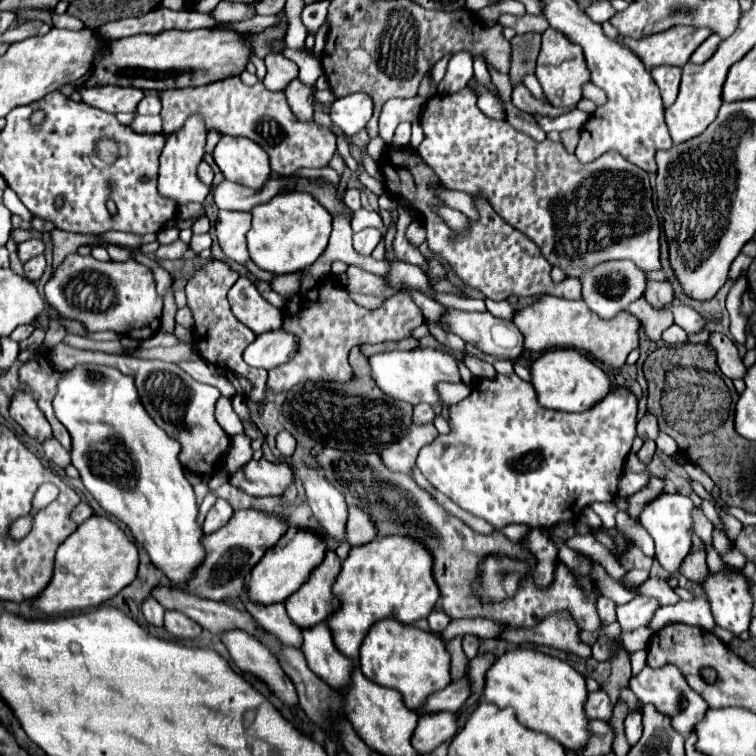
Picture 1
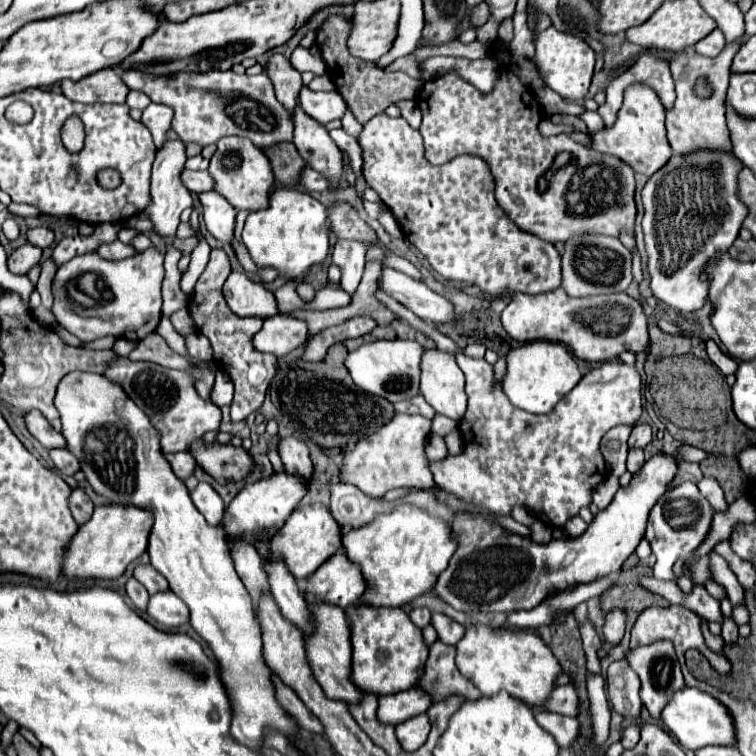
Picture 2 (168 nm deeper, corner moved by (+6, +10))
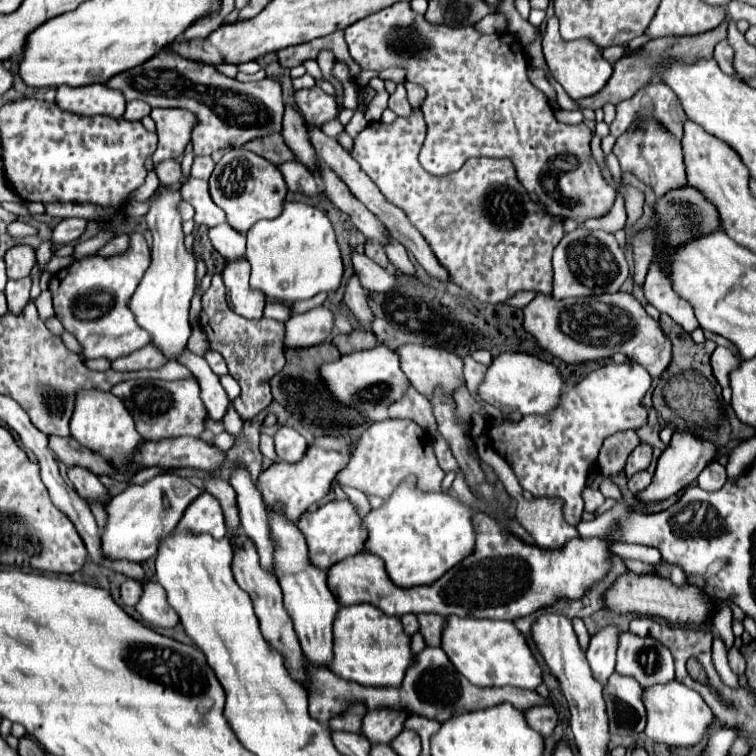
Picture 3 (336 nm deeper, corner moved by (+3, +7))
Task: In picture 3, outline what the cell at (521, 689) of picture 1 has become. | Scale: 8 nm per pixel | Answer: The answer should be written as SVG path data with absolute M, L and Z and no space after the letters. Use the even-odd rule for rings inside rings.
M447 617L441 633L441 649L445 649L455 669L479 687L519 687L535 689L541 685L541 667L529 651L529 645L521 631L509 621L471 619L471 617Z

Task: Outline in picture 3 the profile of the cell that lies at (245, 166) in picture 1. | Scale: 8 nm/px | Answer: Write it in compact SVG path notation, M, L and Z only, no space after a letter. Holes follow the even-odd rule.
M241 147L241 149L227 151L223 159L215 165L213 175L209 179L209 191L213 203L217 203L217 207L225 211L227 223L235 231L247 233L249 227L253 227L257 221L275 219L281 215L285 195L287 195L287 185L283 181L283 175L273 163Z

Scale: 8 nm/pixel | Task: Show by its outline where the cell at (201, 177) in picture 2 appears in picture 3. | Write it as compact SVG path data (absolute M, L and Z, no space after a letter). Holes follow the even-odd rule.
M169 159L169 161L161 161L155 165L155 173L157 173L157 179L163 183L163 185L171 185L171 183L183 183L183 175L181 175L181 167L177 161Z

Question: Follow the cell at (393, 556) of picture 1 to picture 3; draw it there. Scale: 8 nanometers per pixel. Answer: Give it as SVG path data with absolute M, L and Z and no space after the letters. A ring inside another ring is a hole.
M407 477L379 509L373 509L365 517L365 549L385 561L385 569L395 585L429 585L473 553L473 515L475 511L455 495L445 491L419 491L417 477Z

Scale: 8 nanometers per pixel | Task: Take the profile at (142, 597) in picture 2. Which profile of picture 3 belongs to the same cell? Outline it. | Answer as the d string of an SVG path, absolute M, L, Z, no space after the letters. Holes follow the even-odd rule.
M127 579L123 585L121 585L121 601L125 605L133 605L139 601L139 595L141 595L141 583L139 581L133 581L133 579Z

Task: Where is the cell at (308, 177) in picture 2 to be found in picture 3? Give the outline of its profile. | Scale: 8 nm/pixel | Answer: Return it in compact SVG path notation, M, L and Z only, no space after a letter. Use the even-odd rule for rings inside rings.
M287 161L285 165L279 165L277 167L287 183L287 189L291 193L303 193L303 195L317 195L319 189L317 189L317 179L315 175L301 163L297 161Z

